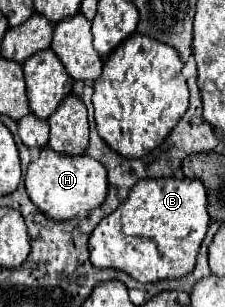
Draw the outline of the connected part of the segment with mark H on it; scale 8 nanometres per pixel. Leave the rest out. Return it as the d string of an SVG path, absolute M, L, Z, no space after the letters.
M43 148L37 158L31 160L25 176L25 186L31 202L51 220L65 222L101 206L107 198L107 172L89 154L61 156L49 148Z

